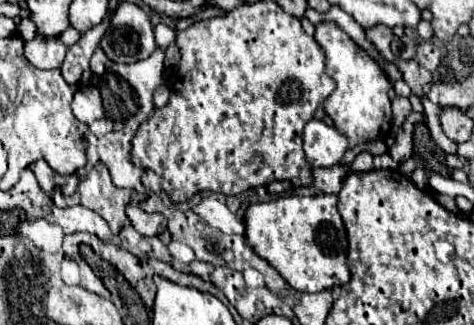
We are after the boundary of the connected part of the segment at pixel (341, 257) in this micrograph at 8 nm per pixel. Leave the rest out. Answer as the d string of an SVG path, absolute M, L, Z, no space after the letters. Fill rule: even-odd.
M314 195L314 197L280 197L268 203L254 203L248 207L244 215L246 225L246 241L254 249L254 253L266 259L290 287L296 291L318 293L324 289L334 289L350 281L348 269L348 233L344 221L338 213L338 195Z

